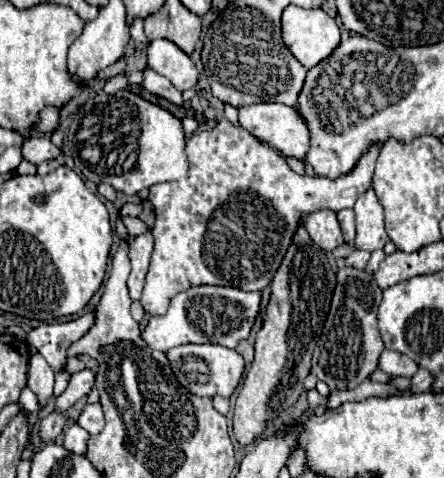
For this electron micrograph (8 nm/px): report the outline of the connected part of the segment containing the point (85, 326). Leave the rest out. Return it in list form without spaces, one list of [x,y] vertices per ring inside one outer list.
[[[86,312],[64,324],[42,324],[28,332],[28,344],[32,344],[58,374],[66,364],[68,346],[80,340],[90,330],[90,324],[94,324],[94,312]]]

